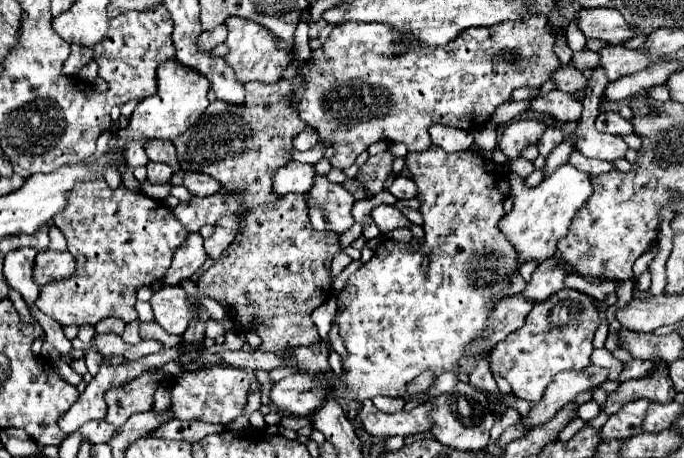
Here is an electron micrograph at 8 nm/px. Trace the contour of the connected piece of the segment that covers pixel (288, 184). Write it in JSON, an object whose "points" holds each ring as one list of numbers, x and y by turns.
{"points":[[291,161,289,165,277,169,273,175,273,187,277,193,309,193,313,187,313,181,317,177,317,171,309,163]]}

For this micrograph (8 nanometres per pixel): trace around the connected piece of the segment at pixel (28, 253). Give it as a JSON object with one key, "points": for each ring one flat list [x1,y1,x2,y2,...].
{"points":[[17,249,5,255,3,275,9,285,21,293,27,305,35,305,39,297,39,285,33,281,33,261,37,251,35,249]]}

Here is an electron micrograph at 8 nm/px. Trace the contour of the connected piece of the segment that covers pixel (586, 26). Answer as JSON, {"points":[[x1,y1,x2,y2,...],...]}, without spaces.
{"points":[[609,7,581,9,579,29,585,37,595,37,605,43,625,43,637,35,637,29,633,29,617,9]]}

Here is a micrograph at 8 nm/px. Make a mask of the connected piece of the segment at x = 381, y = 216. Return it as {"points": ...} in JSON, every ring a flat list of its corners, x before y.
{"points":[[391,205,375,207,371,211,371,217,377,223,377,227,381,229,381,233,387,233,387,231,397,229,397,227,409,227,409,219,403,217,401,211,397,207,391,207]]}

